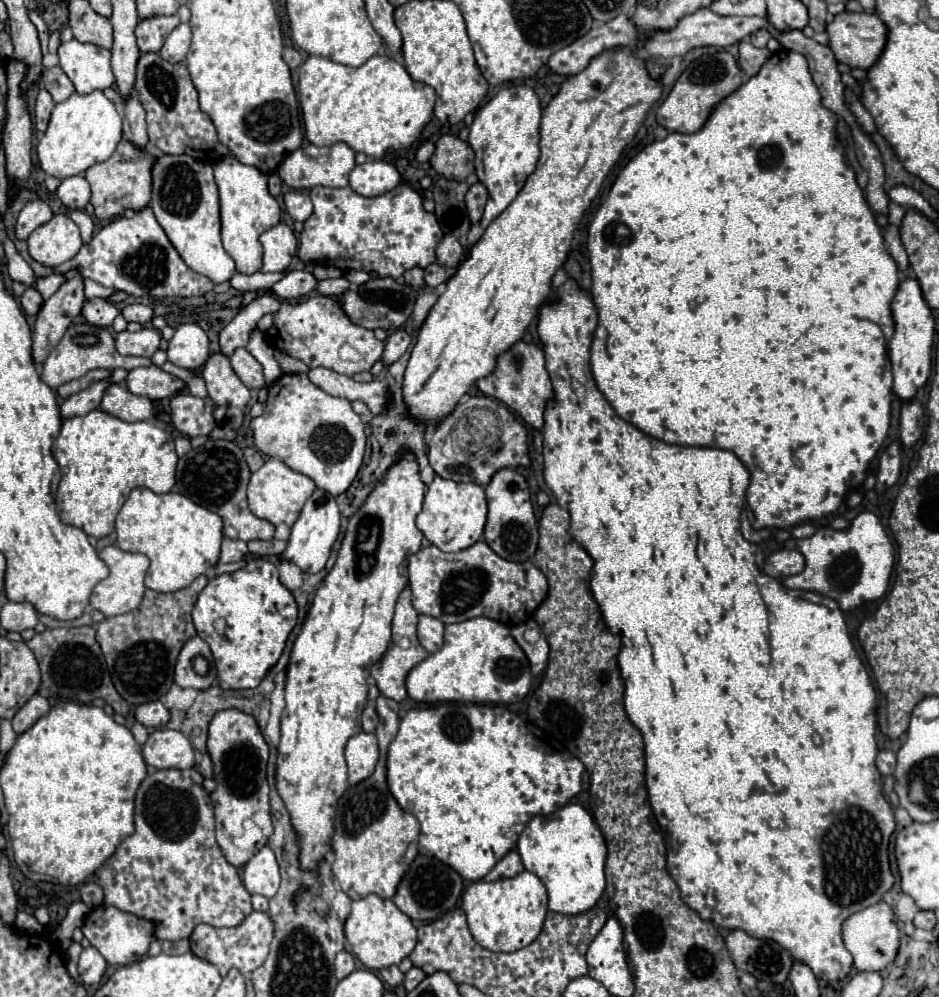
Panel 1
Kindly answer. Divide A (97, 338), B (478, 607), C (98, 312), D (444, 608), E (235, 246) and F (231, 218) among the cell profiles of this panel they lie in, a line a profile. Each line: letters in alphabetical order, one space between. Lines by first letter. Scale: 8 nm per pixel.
A
B D
C
E F

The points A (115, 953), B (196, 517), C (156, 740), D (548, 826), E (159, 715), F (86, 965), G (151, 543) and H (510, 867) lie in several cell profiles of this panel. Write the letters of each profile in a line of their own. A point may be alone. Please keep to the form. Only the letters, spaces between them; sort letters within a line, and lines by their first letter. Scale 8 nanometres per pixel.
A
B G
C
D
E
F
H

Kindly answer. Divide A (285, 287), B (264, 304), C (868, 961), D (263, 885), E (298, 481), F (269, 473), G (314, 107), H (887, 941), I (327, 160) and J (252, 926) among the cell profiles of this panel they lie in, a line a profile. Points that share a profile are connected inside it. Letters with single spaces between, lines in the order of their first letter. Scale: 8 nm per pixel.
A
B
C H
D
E F
G
I
J

